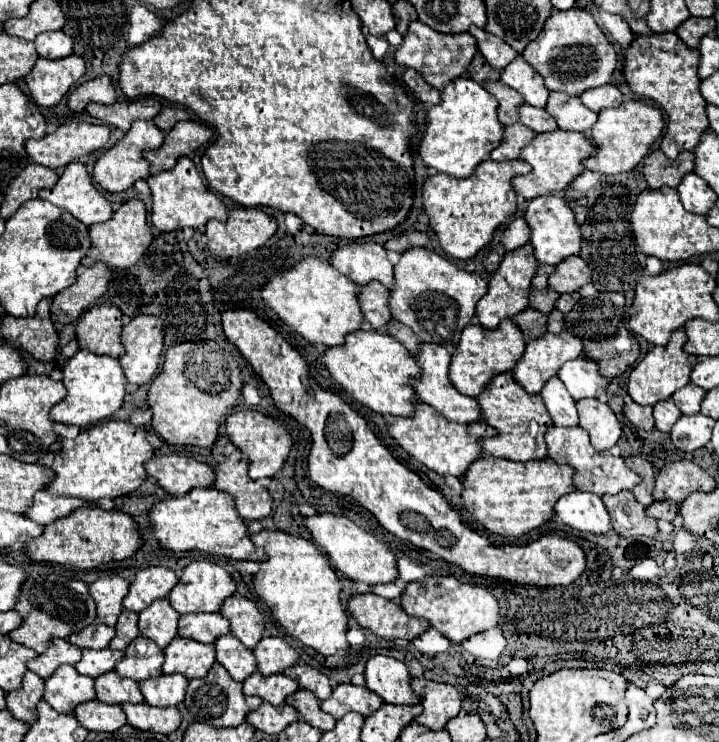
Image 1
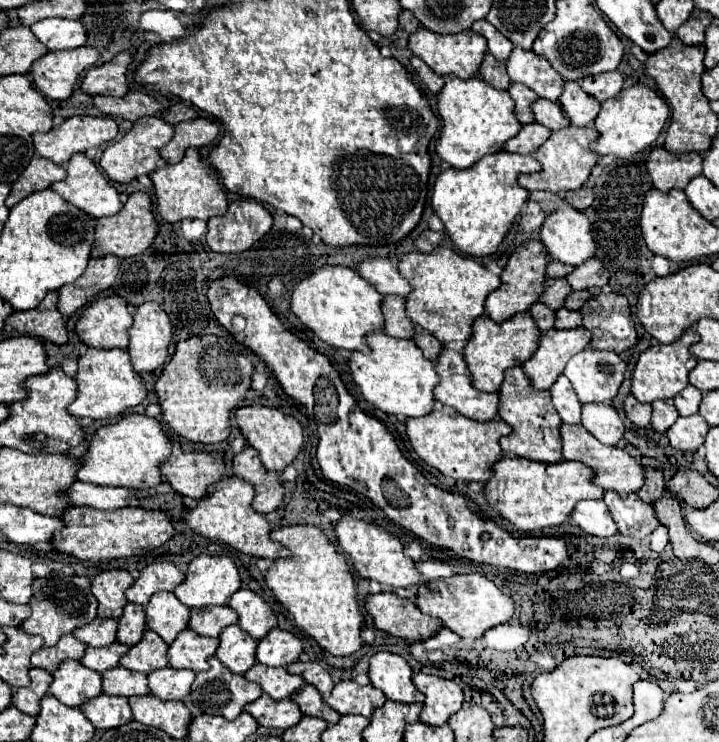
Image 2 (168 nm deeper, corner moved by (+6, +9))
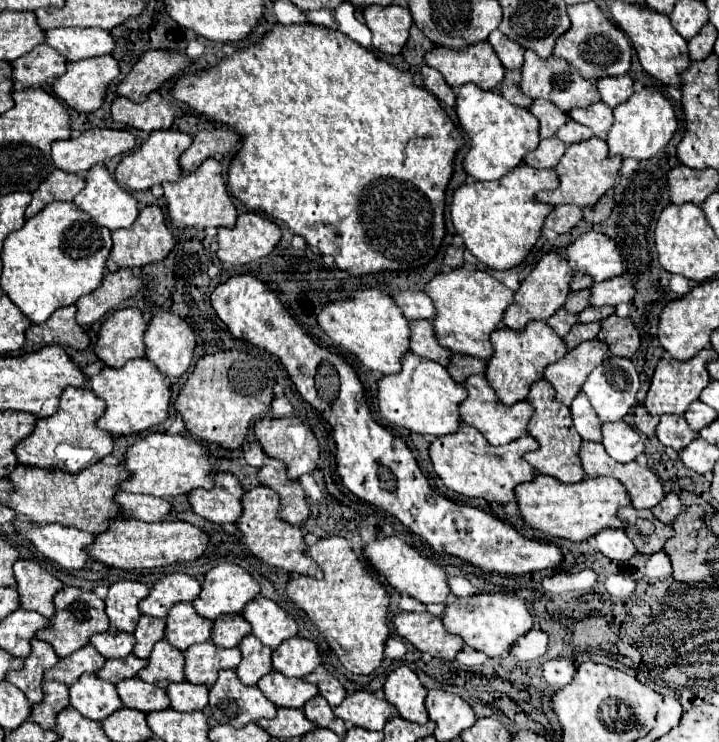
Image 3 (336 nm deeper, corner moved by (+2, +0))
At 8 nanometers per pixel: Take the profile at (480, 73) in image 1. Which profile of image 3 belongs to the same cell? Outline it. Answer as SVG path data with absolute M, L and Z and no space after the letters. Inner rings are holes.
M513 69L513 71L507 71L503 83L499 85L499 91L501 95L513 103L513 105L519 105L519 107L531 107L533 99L531 97L525 97L519 89L519 83L521 83L521 69Z

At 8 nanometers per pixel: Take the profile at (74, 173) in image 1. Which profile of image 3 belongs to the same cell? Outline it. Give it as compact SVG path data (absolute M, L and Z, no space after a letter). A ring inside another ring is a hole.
M95 165L85 177L85 189L73 199L77 207L87 211L99 225L111 231L133 225L139 215L139 201L127 193L105 165Z

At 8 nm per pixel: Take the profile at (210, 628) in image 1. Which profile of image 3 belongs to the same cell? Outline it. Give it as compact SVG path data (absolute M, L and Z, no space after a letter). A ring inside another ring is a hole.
M221 615L213 625L213 643L219 647L237 647L249 633L249 621L243 615Z

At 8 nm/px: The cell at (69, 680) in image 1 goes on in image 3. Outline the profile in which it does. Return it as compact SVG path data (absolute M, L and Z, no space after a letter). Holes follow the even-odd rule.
M81 675L81 679L77 683L73 683L69 687L71 691L71 707L77 709L83 717L91 719L91 721L103 721L111 715L111 711L117 711L123 707L121 699L119 699L119 693L117 693L117 687L109 681L103 681L99 679L97 675Z

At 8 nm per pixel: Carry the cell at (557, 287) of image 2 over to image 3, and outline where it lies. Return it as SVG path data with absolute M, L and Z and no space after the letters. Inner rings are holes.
M589 289L569 293L567 303L565 303L565 309L569 313L581 313L585 307L591 307L591 303L589 303Z

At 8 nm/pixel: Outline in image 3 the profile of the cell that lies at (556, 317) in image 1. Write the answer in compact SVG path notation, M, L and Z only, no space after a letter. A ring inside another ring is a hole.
M577 323L577 325L573 325L573 327L571 327L569 335L565 337L565 343L567 343L567 347L569 347L569 349L573 349L573 347L577 347L577 345L579 345L579 343L583 343L583 341L595 339L595 337L597 337L597 333L599 333L599 329L601 329L601 325L599 325L599 323L587 323L587 325Z

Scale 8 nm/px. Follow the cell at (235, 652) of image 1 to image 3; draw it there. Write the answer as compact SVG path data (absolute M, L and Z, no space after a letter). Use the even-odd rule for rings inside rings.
M247 635L241 641L239 649L243 653L243 661L235 671L243 685L255 685L261 677L265 677L267 673L273 671L273 665L271 665L273 651L269 647L265 647L255 635Z

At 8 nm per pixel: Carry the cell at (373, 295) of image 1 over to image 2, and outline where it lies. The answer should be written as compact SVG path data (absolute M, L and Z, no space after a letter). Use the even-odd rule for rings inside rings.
M383 296L381 310L385 314L383 332L395 338L411 338L413 336L413 322L405 316L405 298L397 296Z

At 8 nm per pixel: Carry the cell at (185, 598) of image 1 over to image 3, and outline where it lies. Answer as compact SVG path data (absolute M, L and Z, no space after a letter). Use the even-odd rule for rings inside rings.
M221 563L203 581L203 591L193 601L195 611L215 621L221 615L235 615L259 595L259 583L239 565Z

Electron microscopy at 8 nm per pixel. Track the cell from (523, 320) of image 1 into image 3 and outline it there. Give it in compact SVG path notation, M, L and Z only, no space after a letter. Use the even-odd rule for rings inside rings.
M559 309L551 319L547 319L547 323L557 331L559 337L565 337L565 335L569 333L569 329L571 329L575 323L579 323L579 319L577 319L577 315L567 313L565 309Z

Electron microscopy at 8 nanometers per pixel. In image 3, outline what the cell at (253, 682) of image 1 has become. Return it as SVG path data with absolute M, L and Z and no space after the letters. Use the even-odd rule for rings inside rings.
M277 671L265 675L257 687L277 705L277 707L303 707L309 699L313 699L319 689L313 683L303 679L285 677Z

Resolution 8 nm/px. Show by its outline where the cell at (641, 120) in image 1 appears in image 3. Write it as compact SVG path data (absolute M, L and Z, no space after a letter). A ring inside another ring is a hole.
M645 87L633 93L625 103L613 109L613 115L615 115L615 123L607 137L611 157L619 155L619 157L633 157L639 161L651 159L669 143L669 139L679 129L671 103L653 87Z

